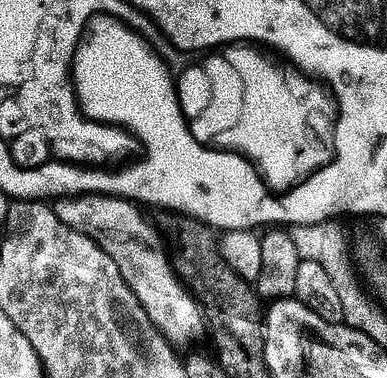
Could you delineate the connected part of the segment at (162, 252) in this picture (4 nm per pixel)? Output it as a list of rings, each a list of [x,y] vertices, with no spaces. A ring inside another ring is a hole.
[[[71,196],[52,205],[53,213],[71,230],[89,236],[119,266],[119,274],[129,283],[129,288],[139,298],[143,310],[170,344],[193,344],[207,332],[205,313],[192,292],[181,283],[181,277],[173,266],[170,253],[163,243],[163,236],[156,227],[145,221],[137,212],[138,205],[119,196]]]

